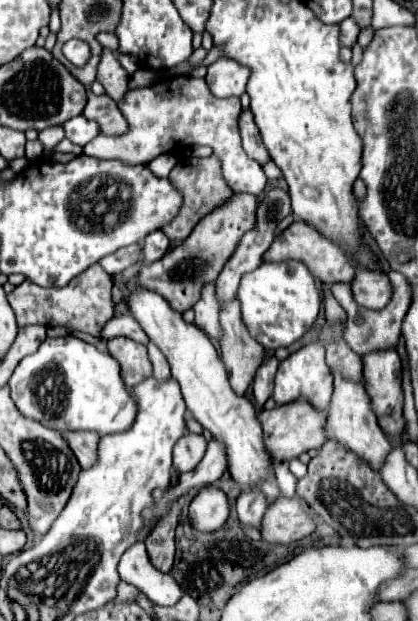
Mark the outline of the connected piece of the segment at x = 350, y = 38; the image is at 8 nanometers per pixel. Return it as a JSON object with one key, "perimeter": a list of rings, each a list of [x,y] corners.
{"perimeter":[[[348,18],[348,20],[344,20],[342,24],[340,24],[340,30],[342,30],[342,40],[344,40],[344,46],[352,46],[352,42],[356,40],[356,36],[358,36],[358,32],[360,32],[360,26],[358,26],[358,22],[356,22],[356,18]]]}

